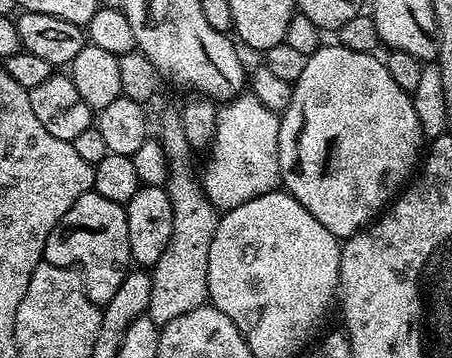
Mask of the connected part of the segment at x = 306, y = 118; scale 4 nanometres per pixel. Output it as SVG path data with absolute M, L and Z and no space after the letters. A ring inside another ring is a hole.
M321 45L307 56L305 70L293 84L289 105L281 113L279 178L285 190L301 201L329 233L346 241L368 226L412 178L421 159L425 136L412 96L393 81L386 62L378 54L353 53L353 49L327 46Z

